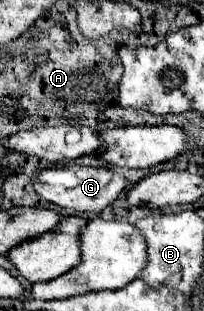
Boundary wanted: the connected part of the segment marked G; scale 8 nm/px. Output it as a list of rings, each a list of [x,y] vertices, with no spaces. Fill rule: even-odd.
[[[68,165],[68,167],[52,167],[44,169],[34,177],[34,189],[36,193],[52,201],[60,207],[74,209],[74,211],[88,211],[88,213],[100,213],[104,207],[112,205],[118,195],[126,189],[128,181],[124,175],[114,173],[104,167],[82,167],[82,165]]]

